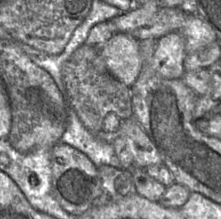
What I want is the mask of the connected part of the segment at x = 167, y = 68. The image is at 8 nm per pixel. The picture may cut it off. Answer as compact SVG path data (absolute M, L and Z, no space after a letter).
M179 31L170 32L158 40L153 56L153 67L165 79L179 79L186 72L184 68L186 55L183 36Z

